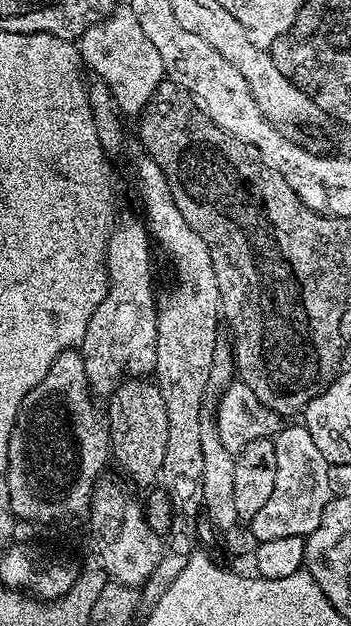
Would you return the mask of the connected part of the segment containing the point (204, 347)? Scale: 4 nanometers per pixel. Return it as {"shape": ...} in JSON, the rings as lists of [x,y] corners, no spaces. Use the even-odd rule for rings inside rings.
{"shape":[[[139,156],[134,162],[134,178],[138,181],[138,194],[142,197],[142,206],[146,209],[144,225],[149,237],[155,243],[157,241],[166,249],[170,262],[174,265],[174,274],[178,277],[178,283],[167,292],[166,295],[157,299],[158,323],[156,324],[156,350],[155,364],[152,371],[153,381],[158,391],[164,396],[164,412],[168,412],[168,449],[164,452],[164,464],[160,475],[161,489],[168,492],[172,500],[172,528],[164,535],[162,547],[162,559],[156,564],[156,572],[141,587],[140,602],[143,607],[149,608],[164,596],[168,590],[168,584],[180,576],[184,570],[184,564],[188,564],[190,555],[199,549],[198,546],[198,514],[203,513],[202,504],[202,481],[204,480],[204,456],[200,452],[200,424],[204,417],[202,401],[206,398],[206,390],[210,386],[210,368],[214,363],[214,349],[219,345],[218,322],[220,326],[220,288],[216,284],[216,268],[212,268],[212,252],[208,252],[208,244],[188,228],[188,220],[180,216],[180,208],[170,195],[168,180],[164,172],[160,172],[160,164],[156,160],[145,156]]]}

